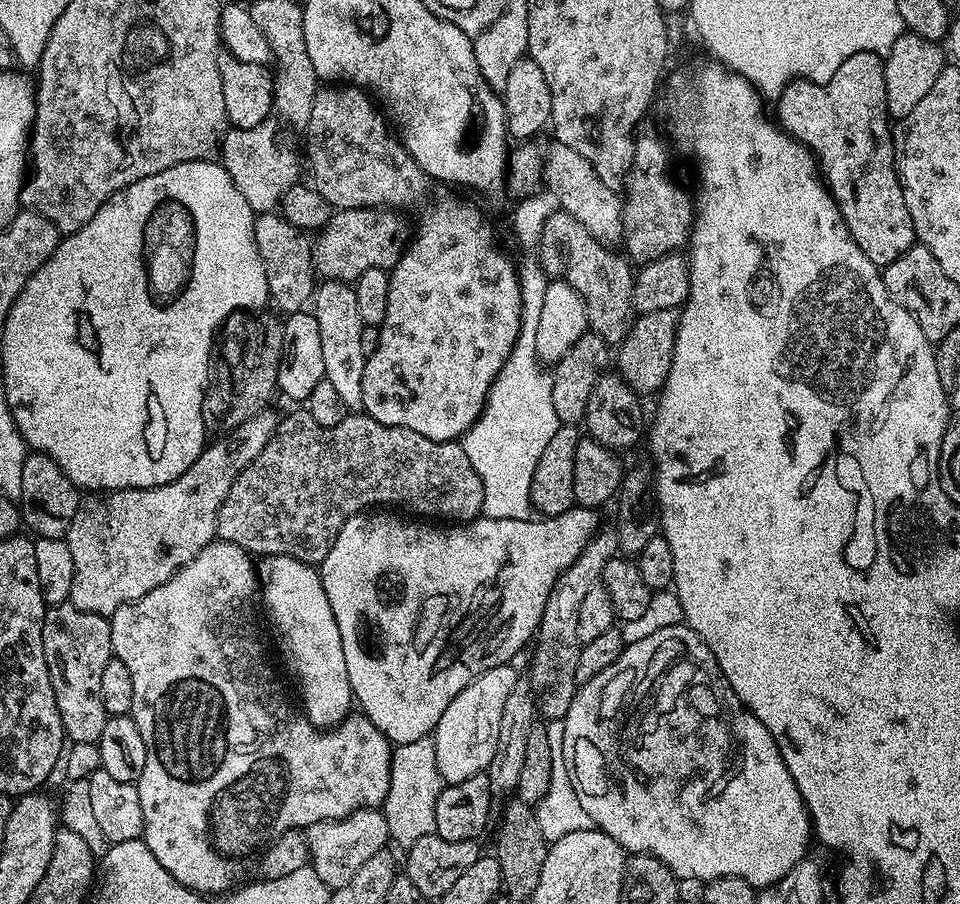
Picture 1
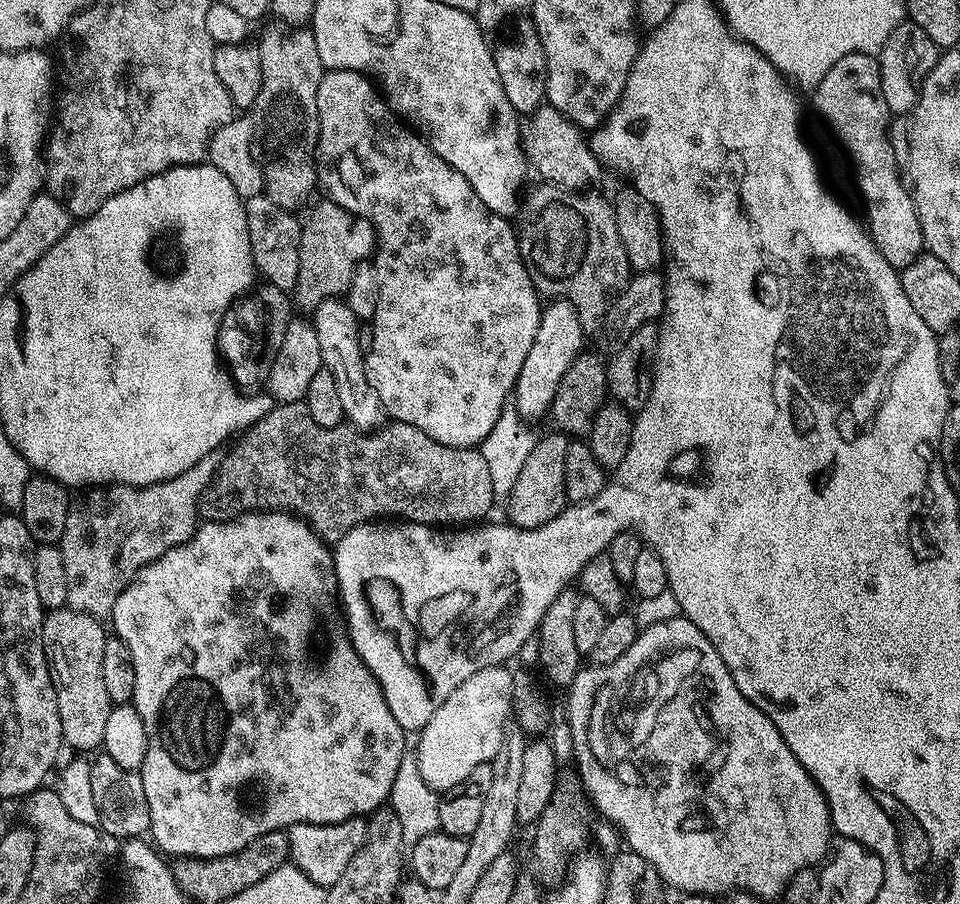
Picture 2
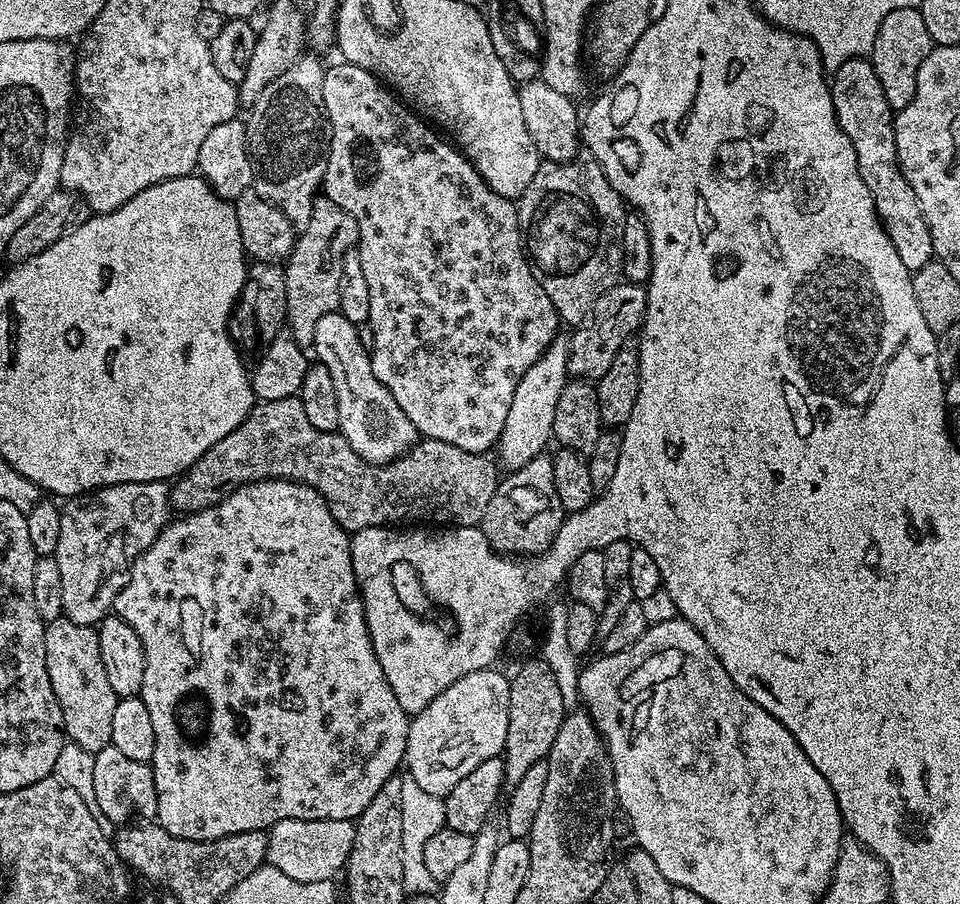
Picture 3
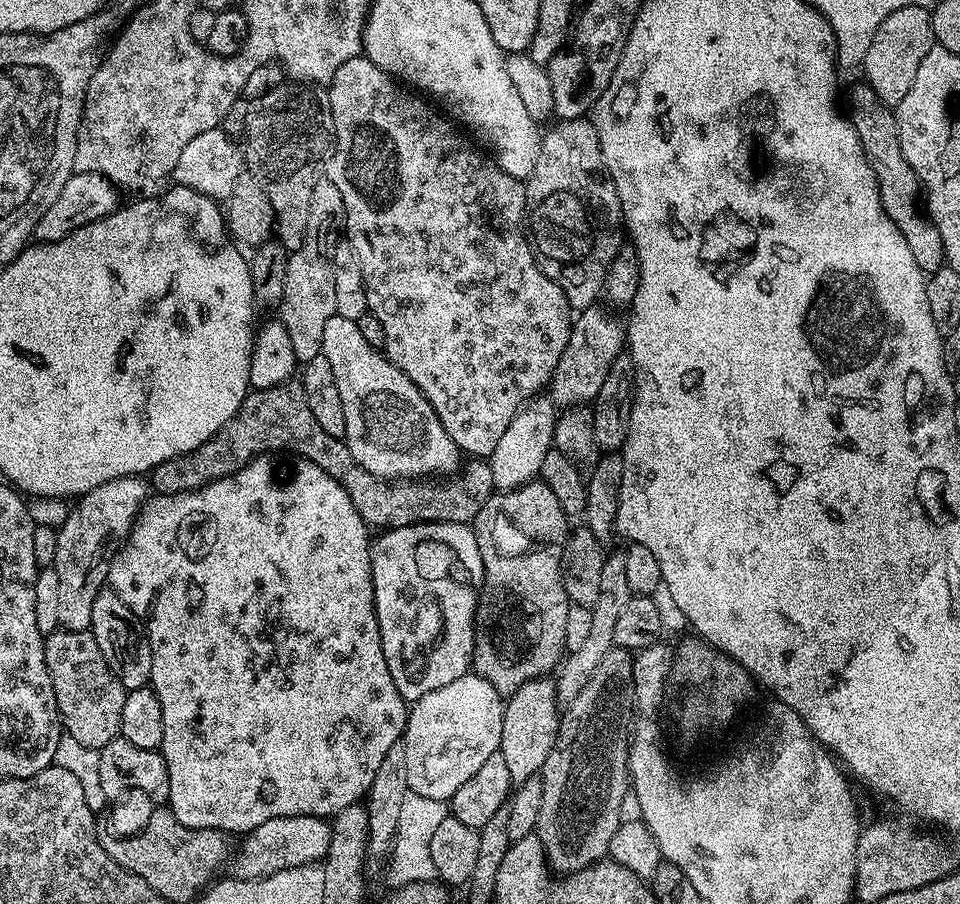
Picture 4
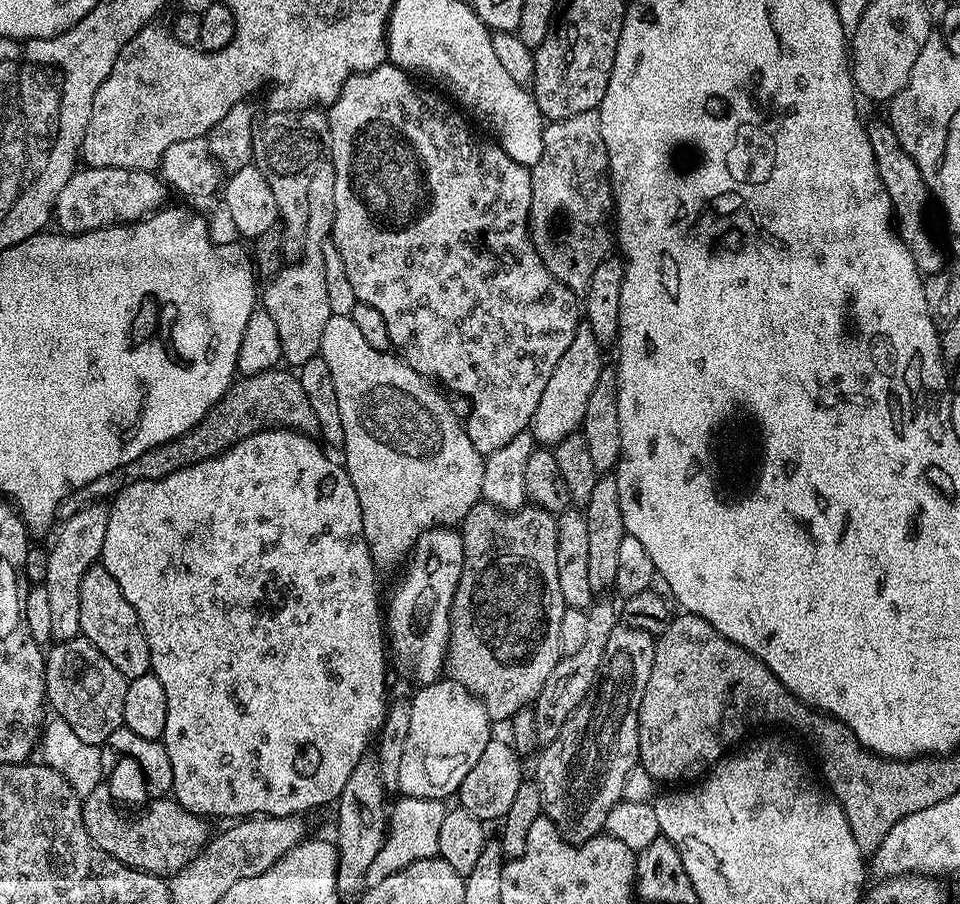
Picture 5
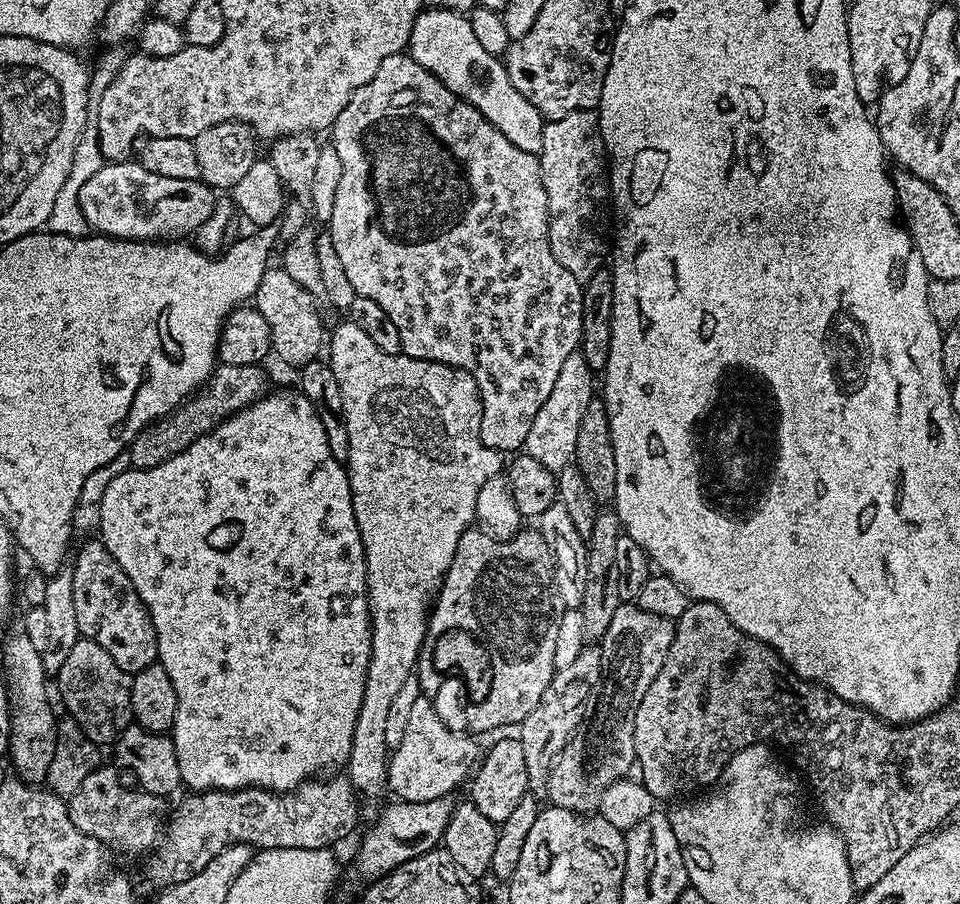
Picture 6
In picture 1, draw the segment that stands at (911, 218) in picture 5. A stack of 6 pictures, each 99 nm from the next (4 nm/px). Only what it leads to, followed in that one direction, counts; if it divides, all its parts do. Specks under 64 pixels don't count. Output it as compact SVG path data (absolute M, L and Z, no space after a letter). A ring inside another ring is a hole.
M859 52L842 66L838 66L838 74L825 84L815 84L812 80L799 78L788 81L775 101L775 119L781 128L801 144L812 149L816 157L824 183L836 199L842 218L854 238L854 242L883 270L894 258L902 258L906 250L917 243L914 222L910 222L910 210L906 210L906 198L902 194L900 178L896 174L896 159L892 145L892 129L886 102L886 78L884 77L884 61L872 52Z

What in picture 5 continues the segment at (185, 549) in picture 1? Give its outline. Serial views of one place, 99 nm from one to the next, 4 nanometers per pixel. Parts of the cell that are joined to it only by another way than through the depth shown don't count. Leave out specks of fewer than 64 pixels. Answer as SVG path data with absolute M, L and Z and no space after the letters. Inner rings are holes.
M85 503L70 519L59 525L60 533L56 536L52 548L47 549L46 578L42 587L49 595L52 620L53 641L74 640L81 635L80 619L82 606L82 580L86 570L90 570L100 560L102 546L106 542L109 505Z

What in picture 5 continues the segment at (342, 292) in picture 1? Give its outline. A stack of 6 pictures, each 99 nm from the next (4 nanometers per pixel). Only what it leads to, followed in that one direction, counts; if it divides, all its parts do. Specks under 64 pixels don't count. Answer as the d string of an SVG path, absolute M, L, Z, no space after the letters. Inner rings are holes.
M333 315L326 322L319 356L330 366L330 378L334 378L334 394L338 394L338 414L342 414L344 431L342 466L358 494L358 506L362 506L362 530L372 560L377 566L403 561L421 532L459 525L464 515L481 503L484 456L474 450L468 429L461 417L460 420L456 417L449 397L399 356L391 351L374 350L350 316Z

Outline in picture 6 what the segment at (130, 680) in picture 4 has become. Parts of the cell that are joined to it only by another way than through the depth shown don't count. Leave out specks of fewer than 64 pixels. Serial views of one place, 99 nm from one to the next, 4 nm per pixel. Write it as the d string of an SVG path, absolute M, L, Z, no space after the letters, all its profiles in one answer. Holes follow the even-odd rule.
M99 538L86 541L77 550L70 571L74 582L74 615L78 618L81 637L102 646L102 650L130 674L157 663L156 635L150 614L144 609L130 578L126 578L126 570L114 562L104 541Z

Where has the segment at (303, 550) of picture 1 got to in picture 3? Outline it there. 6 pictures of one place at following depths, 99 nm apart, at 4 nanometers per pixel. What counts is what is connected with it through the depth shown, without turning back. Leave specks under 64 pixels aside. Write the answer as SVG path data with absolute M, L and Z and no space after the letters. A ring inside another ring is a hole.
M294 395L257 403L251 414L237 428L230 430L222 442L214 442L214 446L210 446L210 450L206 450L206 454L194 462L194 466L171 481L170 504L180 514L201 512L255 480L297 480L300 484L309 484L324 496L334 518L349 534L363 528L396 526L401 522L474 528L483 521L486 506L490 506L490 498L494 498L498 483L497 465L492 465L488 458L482 452L458 450L458 446L450 446L450 442L424 438L389 464L371 464L353 450L339 431L323 432L312 425L310 418L306 418L306 410L302 410L299 395Z

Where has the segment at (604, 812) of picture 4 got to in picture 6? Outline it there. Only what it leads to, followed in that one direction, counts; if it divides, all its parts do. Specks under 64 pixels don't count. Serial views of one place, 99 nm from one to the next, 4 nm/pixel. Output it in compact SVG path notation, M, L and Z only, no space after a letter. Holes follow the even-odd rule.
M621 603L618 610L614 610L614 618L610 618L610 626L606 626L598 647L602 666L600 667L600 683L594 696L594 703L584 719L576 726L572 737L557 751L556 759L552 762L552 769L548 775L546 795L557 808L571 808L581 814L587 813L588 808L597 803L600 795L615 780L627 777L636 764L634 750L634 718L638 710L638 702L642 702L642 694L650 690L650 682L662 670L662 662L670 650L670 642L676 633L673 621L658 614L650 614L650 610L642 610L639 603Z

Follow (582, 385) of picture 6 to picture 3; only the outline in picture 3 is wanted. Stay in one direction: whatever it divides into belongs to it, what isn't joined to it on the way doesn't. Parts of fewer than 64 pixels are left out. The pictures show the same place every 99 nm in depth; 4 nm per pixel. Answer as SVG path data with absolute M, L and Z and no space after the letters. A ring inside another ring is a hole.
M621 282L606 290L606 294L594 302L590 319L579 325L573 336L567 337L569 377L599 382L602 374L606 374L614 363L614 354L618 354L618 350L639 333L647 309L648 293L643 284Z

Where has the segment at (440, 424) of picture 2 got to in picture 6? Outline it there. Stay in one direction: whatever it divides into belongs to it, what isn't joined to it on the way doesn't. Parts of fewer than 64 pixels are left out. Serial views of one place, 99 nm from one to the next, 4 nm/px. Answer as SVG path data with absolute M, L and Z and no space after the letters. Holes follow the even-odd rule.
M404 52L386 58L382 62L378 74L374 74L374 78L370 78L370 82L366 82L366 86L356 89L356 93L352 95L350 102L346 102L346 110L342 110L342 114L338 114L338 118L333 122L330 135L332 135L331 147L338 150L338 159L342 162L342 178L338 178L338 190L334 194L334 210L327 213L326 216L326 220L328 220L326 232L327 235L332 237L334 250L338 253L338 259L342 262L342 270L346 270L346 279L350 281L350 286L354 286L357 296L365 296L373 302L378 302L378 306L382 306L387 317L398 328L403 355L413 356L419 360L442 362L443 364L449 364L452 368L464 368L476 379L476 385L480 391L480 437L486 446L490 446L494 451L501 454L512 454L523 449L526 434L530 434L530 426L534 422L534 414L538 414L538 410L542 410L542 402L546 402L546 398L550 398L550 390L554 390L554 382L558 378L558 373L566 363L566 358L570 358L570 354L579 349L580 335L582 334L582 298L584 297L584 290L581 281L576 280L574 274L570 274L570 270L566 270L566 266L562 266L562 262L558 262L558 258L554 258L554 250L550 250L550 242L548 241L548 203L546 202L546 190L542 186L539 155L535 152L520 150L510 138L506 138L506 134L502 134L502 130L495 128L475 106L468 104L460 96L455 96L437 76L432 74L430 70L423 68L411 54L405 54Z

